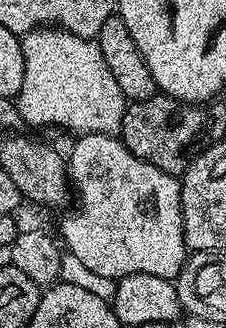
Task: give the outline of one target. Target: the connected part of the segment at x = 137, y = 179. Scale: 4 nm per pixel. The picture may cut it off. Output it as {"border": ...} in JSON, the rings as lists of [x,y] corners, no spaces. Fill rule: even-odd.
{"border":[[[83,135],[75,138],[75,140],[74,148],[71,149],[70,155],[68,151],[68,174],[73,194],[76,196],[76,203],[78,199],[78,208],[75,211],[67,210],[65,212],[67,215],[62,219],[62,235],[60,234],[60,239],[64,244],[65,250],[78,258],[87,269],[92,269],[92,273],[96,273],[105,279],[117,281],[124,278],[125,275],[131,275],[132,273],[152,273],[152,277],[164,277],[171,281],[177,280],[187,266],[188,260],[188,248],[184,241],[184,225],[182,224],[181,182],[175,176],[156,169],[156,165],[148,165],[144,161],[137,159],[122,144],[121,138],[111,137],[110,135]]]}

